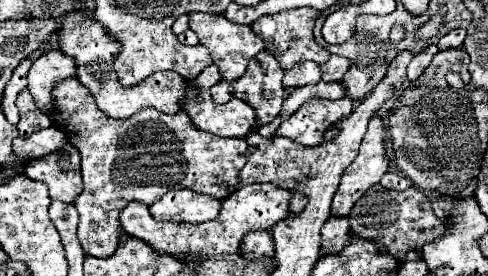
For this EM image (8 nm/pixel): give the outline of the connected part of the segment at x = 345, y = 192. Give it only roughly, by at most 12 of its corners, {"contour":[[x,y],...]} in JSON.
{"contour":[[373,115],[357,159],[345,169],[331,213],[349,215],[389,171],[385,127]]}

